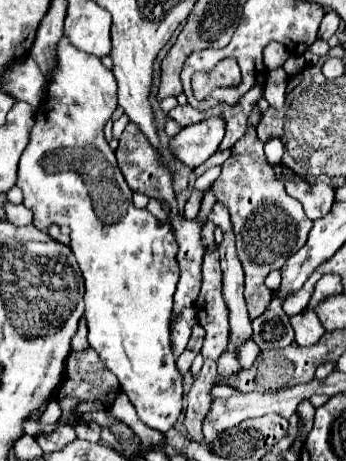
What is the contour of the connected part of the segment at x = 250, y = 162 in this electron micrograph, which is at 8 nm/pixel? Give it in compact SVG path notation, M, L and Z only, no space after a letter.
M255 104L247 118L247 134L235 142L231 156L223 164L221 176L209 188L231 212L231 222L237 236L237 254L245 270L245 302L251 320L261 316L269 306L271 290L263 284L265 276L271 270L279 270L287 258L295 254L303 242L307 242L307 234L311 230L311 220L305 216L303 206L299 206L299 202L285 192L283 182L275 178L275 172L265 158L263 142L255 134L259 120L261 112Z

